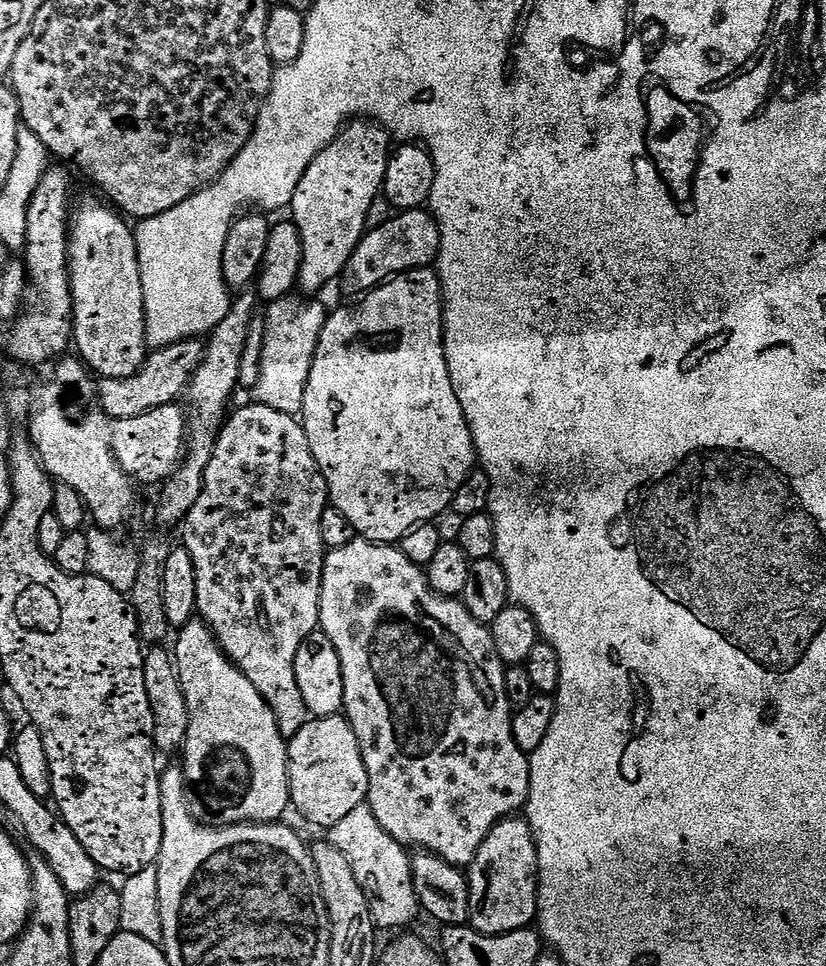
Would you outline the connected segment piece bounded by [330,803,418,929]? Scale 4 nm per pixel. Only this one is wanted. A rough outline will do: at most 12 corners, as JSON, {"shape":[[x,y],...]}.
{"shape":[[367,803],[330,830],[373,925],[418,916],[412,862]]}

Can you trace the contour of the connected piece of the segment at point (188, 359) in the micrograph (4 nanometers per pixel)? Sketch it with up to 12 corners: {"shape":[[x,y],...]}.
{"shape":[[205,341],[149,351],[130,378],[101,379],[109,421],[138,418],[185,395]]}

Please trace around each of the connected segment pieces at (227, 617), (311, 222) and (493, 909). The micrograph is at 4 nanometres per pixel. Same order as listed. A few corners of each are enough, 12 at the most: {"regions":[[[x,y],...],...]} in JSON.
{"regions":[[[296,416],[225,419],[182,522],[196,610],[309,719],[328,487]],[[357,118],[292,195],[299,287],[339,277],[381,195],[390,137]],[[500,820],[467,869],[468,924],[487,936],[537,919],[536,843]]]}

